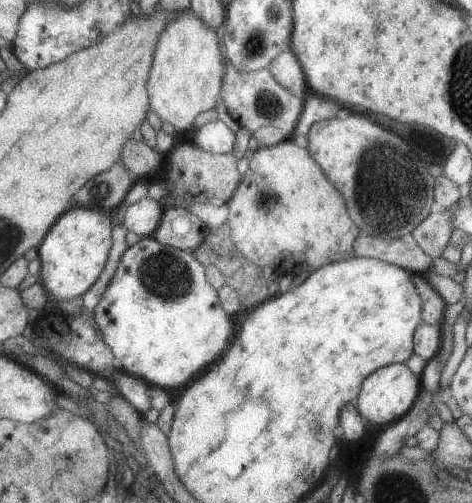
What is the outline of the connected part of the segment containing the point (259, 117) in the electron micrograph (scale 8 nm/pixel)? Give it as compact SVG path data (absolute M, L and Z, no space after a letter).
M230 62L226 65L221 100L232 119L250 132L273 126L294 136L300 117L303 116L305 100L288 90L270 68L248 72L238 70L237 66Z

